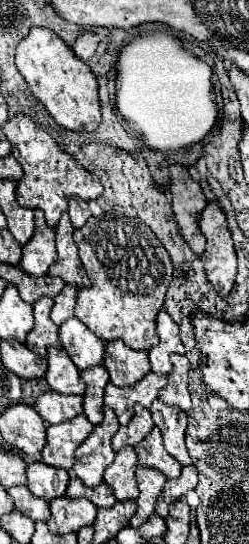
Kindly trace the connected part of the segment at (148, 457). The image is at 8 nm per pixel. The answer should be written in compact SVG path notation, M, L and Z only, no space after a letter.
M154 428L148 434L148 440L142 440L142 444L136 444L136 454L138 454L138 464L144 468L154 468L162 472L166 478L178 478L182 472L182 464L174 460L162 444L162 434L158 428Z

